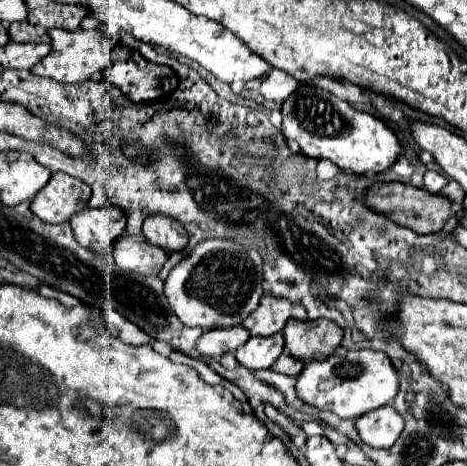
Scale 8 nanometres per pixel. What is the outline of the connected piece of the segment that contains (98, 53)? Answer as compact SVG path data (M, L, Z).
M51 29L49 37L51 37L51 53L31 69L33 75L51 77L59 83L83 83L95 71L105 71L112 65L111 50L113 47L104 47L109 39L97 29L93 31L77 29L73 33L63 31L63 29Z

